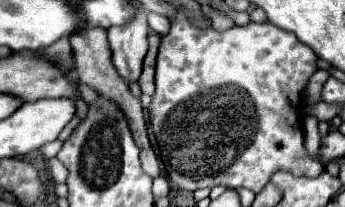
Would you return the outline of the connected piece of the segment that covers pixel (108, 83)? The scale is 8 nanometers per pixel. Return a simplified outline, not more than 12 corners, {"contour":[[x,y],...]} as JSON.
{"contour":[[107,30],[69,36],[79,80],[127,116],[141,166],[161,176],[143,106],[111,66]]}

